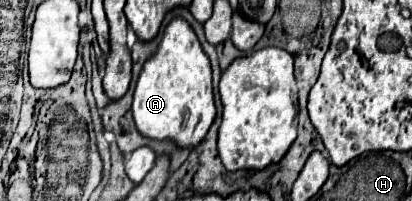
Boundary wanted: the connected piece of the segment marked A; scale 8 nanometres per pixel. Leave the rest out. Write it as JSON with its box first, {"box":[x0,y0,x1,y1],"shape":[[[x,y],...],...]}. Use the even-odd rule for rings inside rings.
{"box":[133,18,215,150],"shape":[[[175,18],[165,30],[157,54],[145,62],[139,76],[133,100],[135,128],[145,138],[171,140],[179,148],[191,150],[205,140],[215,114],[209,58],[191,26],[183,18]]]}

